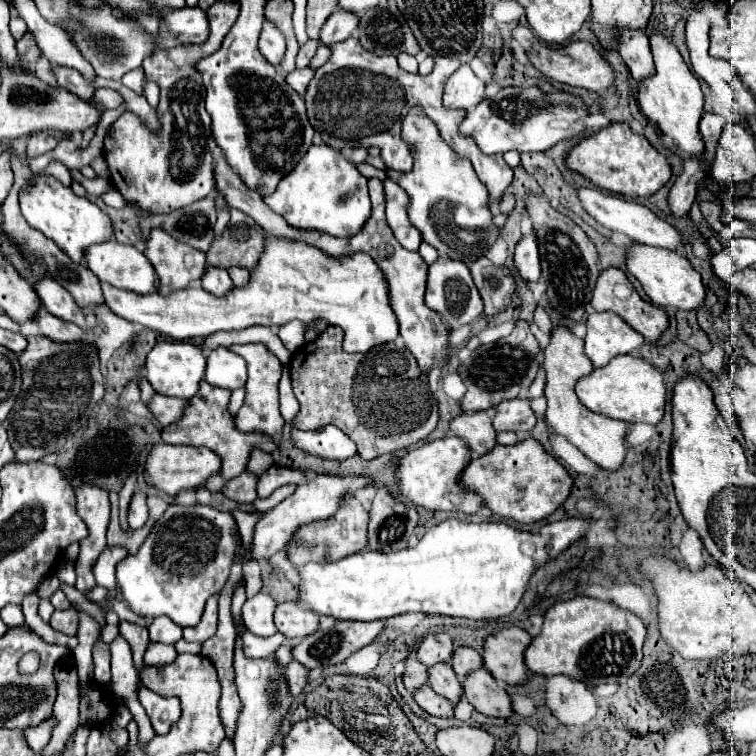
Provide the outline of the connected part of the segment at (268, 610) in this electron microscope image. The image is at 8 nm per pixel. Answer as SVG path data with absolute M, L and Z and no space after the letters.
M257 594L249 598L243 606L243 620L247 630L251 630L257 636L273 636L277 632L273 624L273 612L275 612L275 600L265 594Z

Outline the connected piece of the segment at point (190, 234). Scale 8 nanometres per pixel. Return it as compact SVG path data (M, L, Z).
M211 192L209 196L181 210L173 210L173 214L157 214L143 218L141 222L143 236L147 238L153 226L163 226L179 242L185 242L197 250L209 250L209 242L213 240L215 198L217 194Z

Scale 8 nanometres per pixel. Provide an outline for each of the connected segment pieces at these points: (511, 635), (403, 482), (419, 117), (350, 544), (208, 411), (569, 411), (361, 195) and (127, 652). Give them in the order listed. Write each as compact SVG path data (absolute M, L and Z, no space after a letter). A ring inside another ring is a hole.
M503 628L485 638L483 644L483 666L491 672L495 680L507 684L527 682L527 668L523 662L523 652L529 646L531 636L521 628Z
M445 436L441 440L433 440L415 450L409 450L401 458L395 460L395 482L399 494L405 496L415 506L423 506L427 510L447 510L447 512L465 512L477 514L483 508L481 496L467 492L459 484L461 468L469 464L469 446L461 442L457 436Z
M413 108L403 120L403 138L415 148L413 170L387 170L387 178L409 194L407 216L419 230L423 242L431 244L439 254L457 258L465 264L483 256L487 246L499 238L499 228L491 224L493 214L487 206L489 192L477 178L473 166L469 166L467 158L457 158L457 154L453 154L453 150L441 142L437 126L433 126L433 122L421 114L421 108Z
M345 496L337 508L337 512L327 518L327 520L315 520L311 524L303 524L293 540L287 546L287 560L293 566L303 566L307 562L319 562L319 564L327 564L327 562L335 562L339 558L345 558L353 552L359 552L361 548L365 548L365 538L367 538L367 520L369 514L361 508L359 500L355 496Z
M201 382L201 388L199 392L189 400L189 404L183 408L183 416L165 426L161 430L161 436L167 444L187 444L187 446L205 446L209 450L217 450L217 454L221 454L221 458L225 458L225 466L221 470L221 478L211 478L205 488L209 490L221 490L221 486L239 476L245 468L247 468L247 462L249 462L249 456L255 448L267 452L267 454L275 454L279 450L279 444L265 436L265 434L259 434L259 432L241 432L237 430L235 426L235 418L233 414L229 412L229 398L231 398L231 392L225 390L225 388L217 388L217 386L211 386L209 382Z
M553 326L551 336L549 336L549 344L543 348L543 356L545 356L543 368L547 374L547 382L545 382L547 414L545 414L545 420L553 426L553 430L557 430L557 434L563 434L573 446L577 446L589 460L593 460L601 468L615 470L617 466L621 466L625 452L627 452L625 430L629 424L587 410L575 394L577 380L593 370L591 360L583 352L583 340L579 336L575 336L565 326Z
M311 146L305 158L287 174L277 190L265 198L271 210L297 230L317 230L337 238L357 234L371 214L367 178L331 146Z
M119 634L111 642L111 690L115 696L125 700L127 708L131 710L135 722L139 728L139 743L145 744L155 736L155 730L151 728L151 722L137 700L137 672L133 670L133 660L131 660L131 646L129 642Z

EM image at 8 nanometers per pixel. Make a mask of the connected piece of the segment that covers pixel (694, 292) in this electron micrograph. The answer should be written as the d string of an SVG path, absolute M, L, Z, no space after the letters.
M633 242L629 246L627 268L641 282L651 304L655 304L659 308L697 312L705 302L705 288L701 284L701 276L693 270L689 260L681 254L673 254L669 250L657 250L657 248L649 248L649 246L637 246Z

